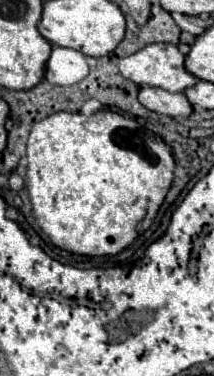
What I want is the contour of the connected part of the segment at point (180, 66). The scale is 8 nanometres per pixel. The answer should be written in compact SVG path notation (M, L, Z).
M163 42L147 45L135 55L121 59L119 71L137 85L151 85L171 93L181 93L195 85L197 77L185 69L185 55L178 46Z

